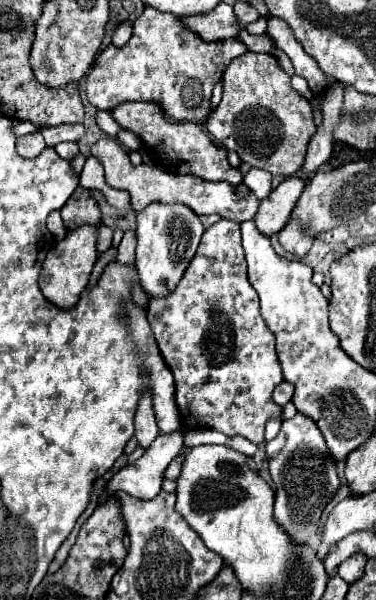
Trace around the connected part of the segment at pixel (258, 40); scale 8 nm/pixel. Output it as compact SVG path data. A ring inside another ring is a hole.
M244 27L239 31L239 39L243 43L247 41L249 47L251 47L251 51L255 51L255 53L271 53L273 47L275 47L267 35L261 35L261 37L259 35L249 35Z

